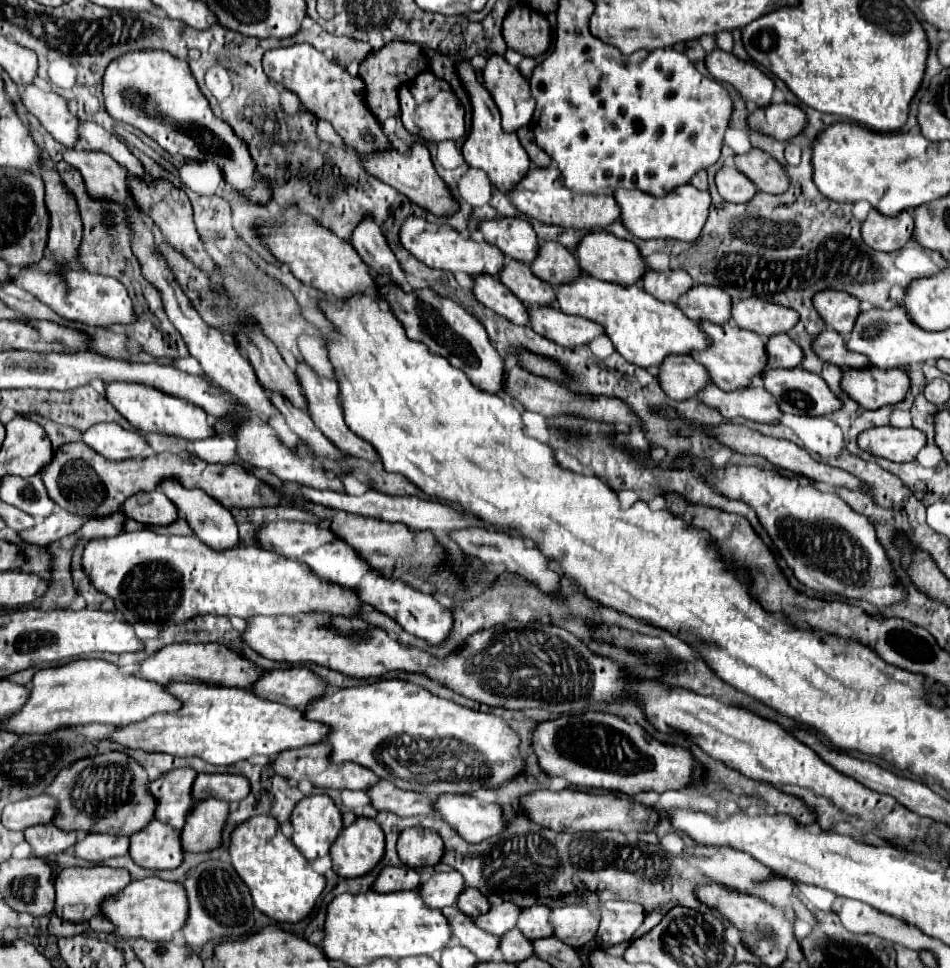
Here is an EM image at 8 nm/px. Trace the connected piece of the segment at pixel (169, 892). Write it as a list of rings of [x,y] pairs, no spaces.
[[[145,878],[131,882],[123,892],[109,896],[103,902],[103,914],[111,920],[117,930],[115,934],[129,938],[145,938],[149,942],[171,940],[177,930],[181,930],[187,922],[187,892],[185,886],[171,880],[161,878]]]

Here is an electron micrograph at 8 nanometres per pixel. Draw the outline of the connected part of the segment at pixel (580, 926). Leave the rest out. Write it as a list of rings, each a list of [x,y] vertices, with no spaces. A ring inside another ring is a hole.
[[[589,906],[551,908],[555,936],[575,948],[585,948],[595,940],[599,918],[601,918],[599,910],[593,910]]]

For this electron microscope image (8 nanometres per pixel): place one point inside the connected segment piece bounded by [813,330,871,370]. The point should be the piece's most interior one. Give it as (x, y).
(830, 346)

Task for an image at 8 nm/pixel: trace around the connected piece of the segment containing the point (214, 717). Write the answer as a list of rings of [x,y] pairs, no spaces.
[[[173,682],[169,692],[183,702],[183,708],[173,714],[159,714],[145,722],[117,728],[109,738],[129,746],[151,752],[165,752],[173,756],[197,756],[209,764],[229,766],[251,758],[253,754],[275,756],[285,750],[313,746],[327,740],[331,728],[323,722],[305,718],[303,712],[279,702],[263,700],[251,690],[221,688],[201,682]]]

